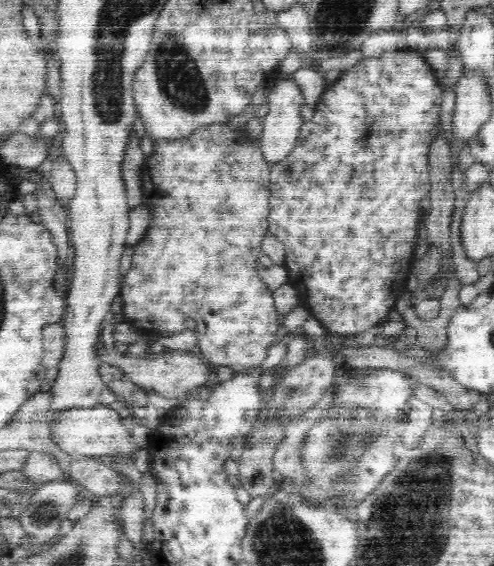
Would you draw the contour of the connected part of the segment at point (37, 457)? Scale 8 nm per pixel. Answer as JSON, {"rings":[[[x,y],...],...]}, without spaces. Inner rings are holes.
{"rings":[[[39,451],[30,453],[21,472],[35,486],[35,489],[41,484],[63,479],[57,460],[51,454]]]}

